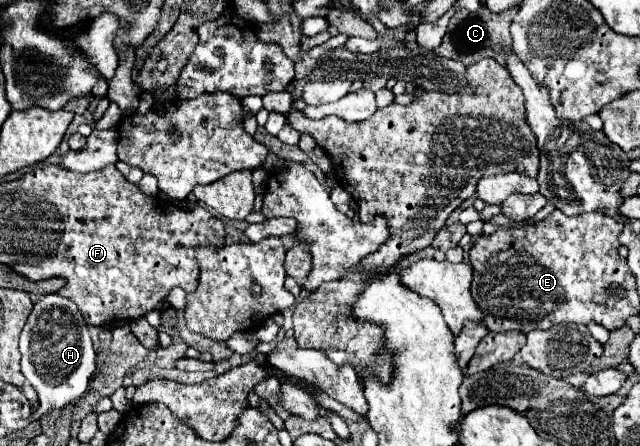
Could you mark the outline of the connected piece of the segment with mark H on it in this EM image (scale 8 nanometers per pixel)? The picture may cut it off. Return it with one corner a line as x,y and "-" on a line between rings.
48,293
34,305
20,335
20,353
22,373
36,389
40,403
32,421
52,409
62,409
78,401
86,393
90,377
96,371
96,351
88,333
88,323
76,303
58,293

